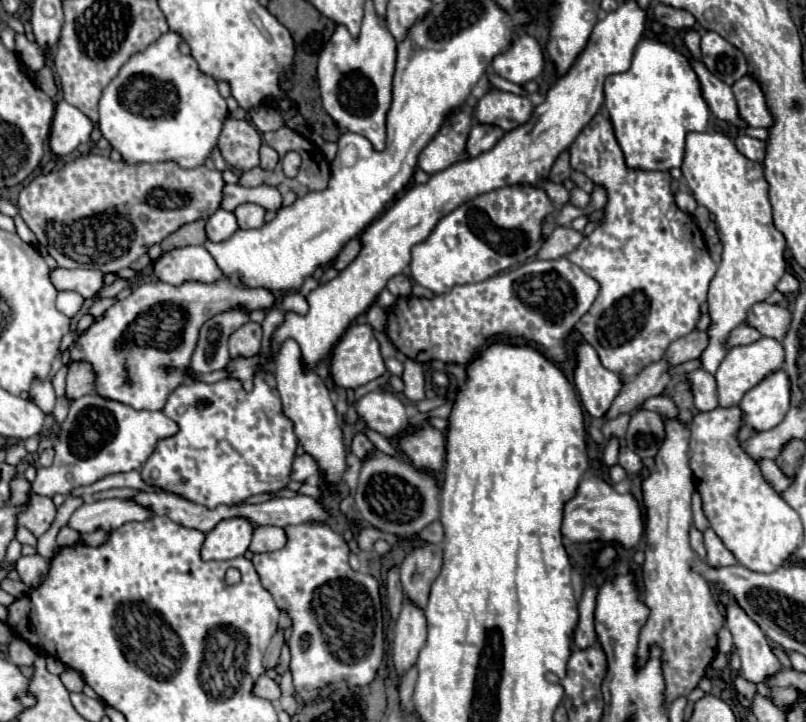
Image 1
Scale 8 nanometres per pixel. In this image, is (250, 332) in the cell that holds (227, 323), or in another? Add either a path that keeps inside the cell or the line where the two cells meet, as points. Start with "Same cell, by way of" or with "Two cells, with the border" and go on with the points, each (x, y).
Two cells, with the border (232, 358), (228, 350), (229, 337), (237, 329), (239, 329), (239, 327), (242, 327), (243, 325), (245, 325), (245, 323), (248, 323), (250, 321)

